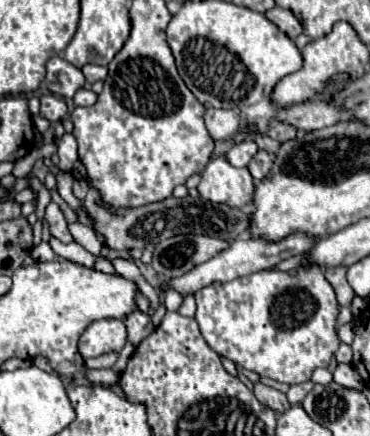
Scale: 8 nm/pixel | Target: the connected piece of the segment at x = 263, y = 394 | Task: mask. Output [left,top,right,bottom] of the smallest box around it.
[253,382,289,412]

